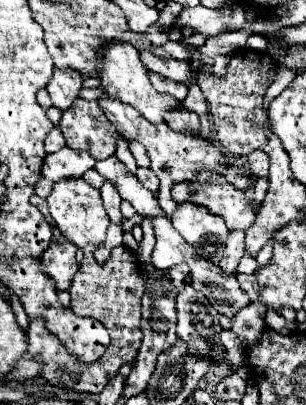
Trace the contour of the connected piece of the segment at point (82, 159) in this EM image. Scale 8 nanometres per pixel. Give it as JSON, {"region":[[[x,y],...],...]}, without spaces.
{"region":[[[63,147],[57,153],[45,157],[43,177],[49,181],[57,181],[61,177],[83,177],[85,171],[93,169],[95,159],[85,151],[75,151],[71,147]]]}

